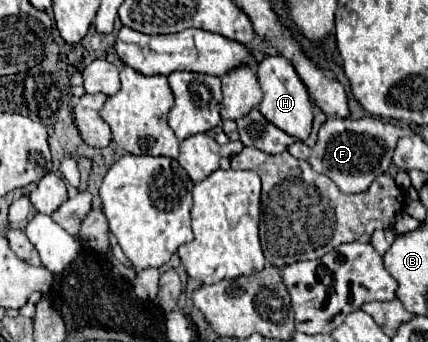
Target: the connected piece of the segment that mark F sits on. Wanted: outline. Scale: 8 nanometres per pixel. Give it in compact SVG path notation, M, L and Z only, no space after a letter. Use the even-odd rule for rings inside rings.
M375 117L327 119L325 125L319 129L319 139L317 145L313 147L309 163L315 171L333 179L343 193L359 193L365 191L377 175L389 169L395 143L403 135L405 135L403 129L391 123L383 123L381 119Z

